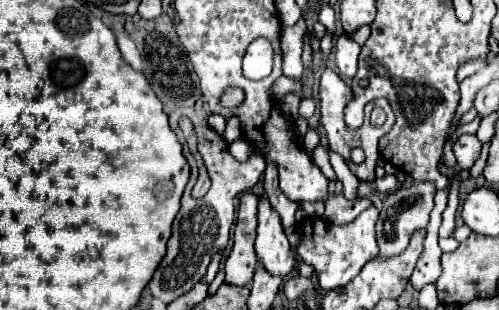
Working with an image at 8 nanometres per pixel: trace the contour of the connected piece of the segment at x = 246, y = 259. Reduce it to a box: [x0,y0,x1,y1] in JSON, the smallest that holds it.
[224,193,258,287]

